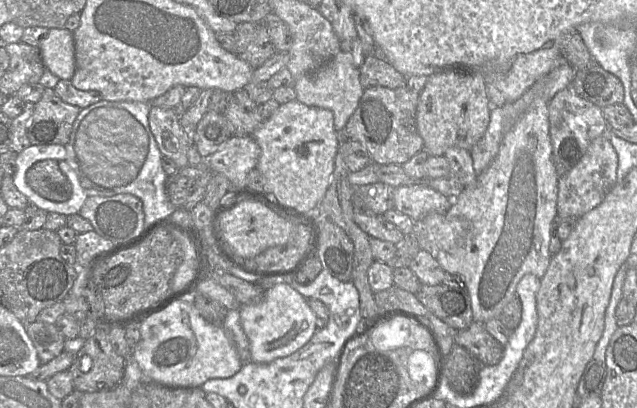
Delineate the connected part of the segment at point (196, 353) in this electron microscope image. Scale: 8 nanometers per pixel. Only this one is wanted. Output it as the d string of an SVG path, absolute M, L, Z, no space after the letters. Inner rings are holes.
M180 299L141 322L140 341L132 347L132 355L139 364L145 380L167 387L201 387L213 378L229 378L242 367L242 361L223 326L207 322L190 299Z

